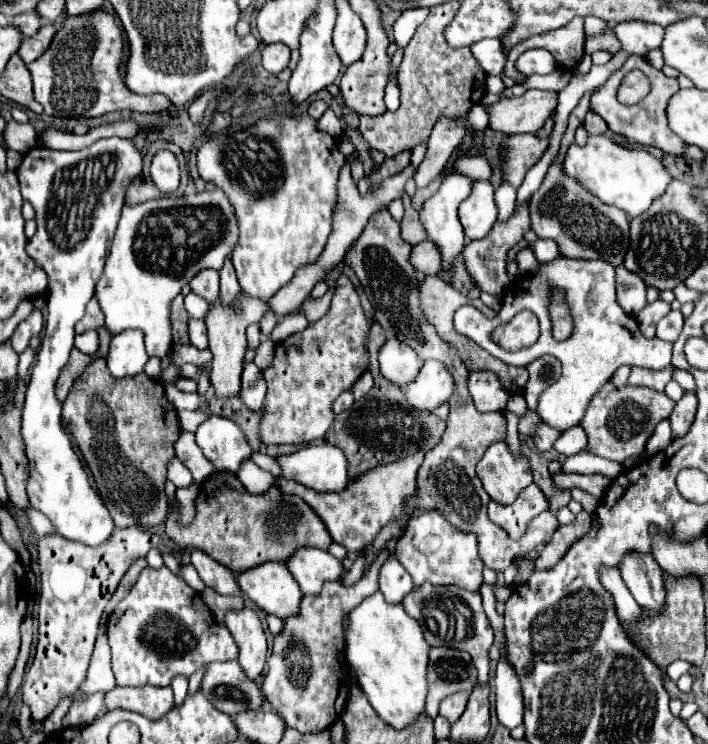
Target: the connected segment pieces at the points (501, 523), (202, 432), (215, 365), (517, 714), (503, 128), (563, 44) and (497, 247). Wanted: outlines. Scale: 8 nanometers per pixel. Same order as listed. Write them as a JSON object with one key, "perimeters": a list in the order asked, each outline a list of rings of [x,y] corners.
{"perimeters":[[[[537,484],[527,486],[513,504],[499,504],[499,502],[489,502],[489,518],[495,522],[499,528],[507,530],[511,538],[521,538],[527,532],[529,522],[545,512],[549,508],[549,502],[541,488]]],[[[211,416],[209,420],[205,420],[205,422],[197,428],[195,436],[197,436],[197,444],[199,444],[199,448],[203,450],[205,458],[207,458],[217,470],[221,470],[221,472],[237,474],[239,468],[241,468],[241,464],[243,464],[245,460],[249,460],[251,454],[253,454],[253,448],[249,446],[249,442],[247,442],[243,430],[241,430],[233,420],[229,420],[229,418]]],[[[243,294],[237,304],[233,306],[223,306],[219,300],[211,304],[209,316],[205,320],[207,330],[209,330],[209,350],[213,354],[211,362],[211,386],[217,398],[231,398],[239,396],[241,392],[241,372],[243,372],[243,356],[247,350],[247,338],[245,338],[245,328],[253,322],[259,322],[265,314],[269,312],[269,304],[257,298],[247,298]]],[[[505,640],[499,644],[499,660],[497,660],[497,718],[505,728],[515,728],[523,722],[523,694],[515,668],[507,662],[505,656]]],[[[527,90],[523,96],[517,98],[503,98],[499,102],[495,102],[489,108],[489,126],[495,132],[503,132],[503,134],[527,134],[527,132],[537,132],[539,128],[543,128],[545,120],[553,116],[557,108],[557,92],[551,90]]],[[[575,18],[575,20],[571,20],[565,28],[531,36],[531,38],[519,42],[517,46],[513,46],[513,48],[509,50],[509,60],[507,60],[507,66],[505,66],[505,74],[507,74],[509,78],[515,78],[515,80],[519,80],[519,82],[525,80],[525,76],[515,70],[515,60],[517,60],[525,50],[531,50],[531,48],[545,48],[545,50],[553,52],[553,56],[555,56],[559,68],[573,70],[573,68],[579,64],[579,60],[583,58],[583,54],[585,54],[583,18]]],[[[525,200],[523,204],[519,204],[515,208],[515,212],[511,214],[509,220],[505,222],[495,222],[491,234],[483,240],[475,240],[475,242],[469,242],[463,250],[463,256],[465,256],[465,264],[467,264],[467,270],[469,274],[473,276],[473,280],[477,282],[479,290],[483,292],[489,292],[493,296],[503,296],[503,292],[509,288],[511,280],[507,276],[507,270],[505,270],[505,256],[507,252],[523,240],[523,234],[531,230],[531,222],[529,222],[529,200]]]]}

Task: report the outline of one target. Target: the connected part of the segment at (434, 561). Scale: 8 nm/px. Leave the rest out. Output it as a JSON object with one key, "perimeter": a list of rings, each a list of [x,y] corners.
{"perimeter":[[[437,510],[417,512],[409,520],[403,536],[397,540],[397,558],[417,588],[429,582],[433,586],[457,586],[479,592],[483,584],[483,560],[477,552],[477,538],[451,526]]]}

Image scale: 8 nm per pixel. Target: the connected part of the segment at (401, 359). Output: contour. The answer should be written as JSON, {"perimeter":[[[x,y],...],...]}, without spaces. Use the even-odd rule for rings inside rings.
{"perimeter":[[[393,338],[385,342],[385,346],[381,348],[379,364],[381,364],[381,374],[387,380],[391,380],[397,386],[407,386],[417,378],[423,360],[415,354],[415,350],[403,346],[403,342]]]}

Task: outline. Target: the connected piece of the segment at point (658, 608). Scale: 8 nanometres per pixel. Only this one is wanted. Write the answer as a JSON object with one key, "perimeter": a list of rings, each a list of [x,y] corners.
{"perimeter":[[[629,554],[623,560],[623,566],[619,566],[619,570],[631,596],[637,600],[639,606],[649,612],[663,612],[667,588],[663,570],[653,556]]]}

